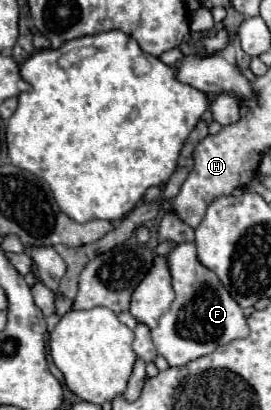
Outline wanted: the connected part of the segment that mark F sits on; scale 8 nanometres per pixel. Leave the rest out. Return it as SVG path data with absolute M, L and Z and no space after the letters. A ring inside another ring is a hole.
M193 241L177 243L167 261L177 297L171 309L159 319L159 325L151 329L151 337L155 341L157 353L163 355L171 367L181 367L189 361L213 353L223 343L249 335L249 325L243 309L223 287L215 271L207 269L197 259L197 245Z

